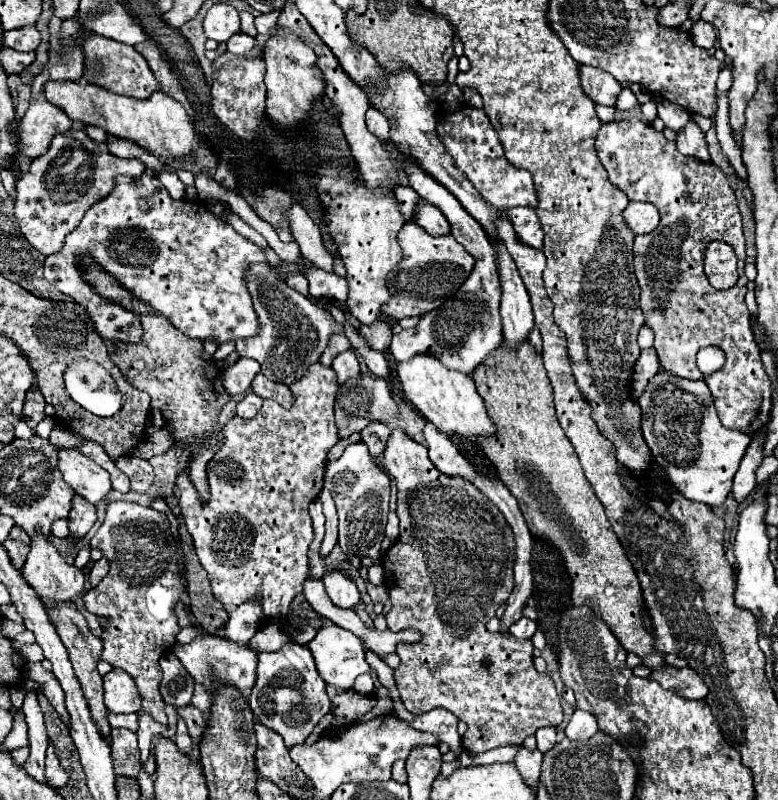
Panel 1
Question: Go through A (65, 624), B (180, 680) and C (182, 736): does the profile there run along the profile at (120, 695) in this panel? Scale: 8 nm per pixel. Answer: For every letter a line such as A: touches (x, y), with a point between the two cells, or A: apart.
A: touches (102, 696)
B: apart
C: apart

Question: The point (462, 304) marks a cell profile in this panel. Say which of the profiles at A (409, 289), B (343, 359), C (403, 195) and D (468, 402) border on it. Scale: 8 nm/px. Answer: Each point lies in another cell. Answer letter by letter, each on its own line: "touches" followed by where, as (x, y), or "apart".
A: touches (463, 281)
B: apart
C: touches (415, 191)
D: touches (437, 360)

